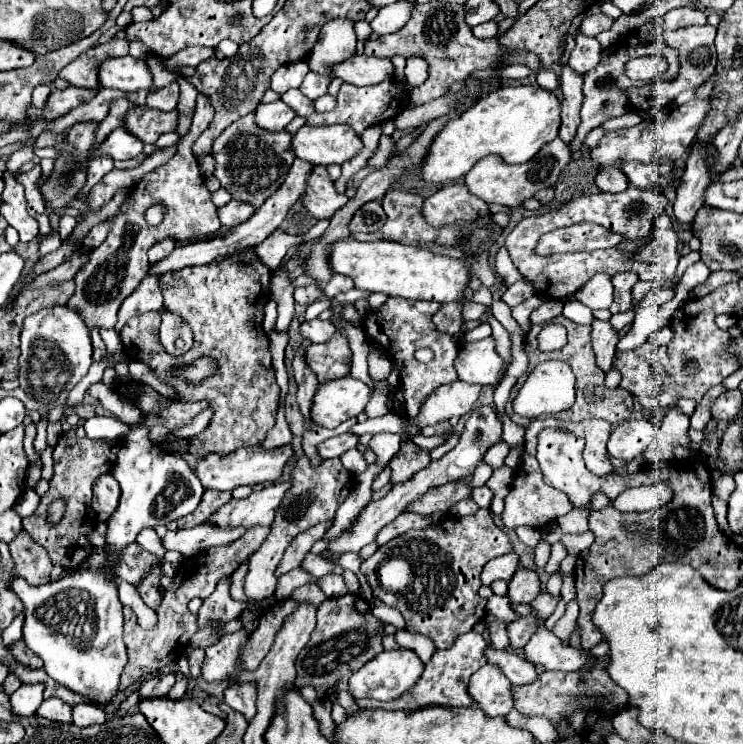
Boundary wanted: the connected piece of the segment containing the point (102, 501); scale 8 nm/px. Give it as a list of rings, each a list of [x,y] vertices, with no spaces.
[[[103,474],[95,480],[91,508],[97,514],[100,522],[107,522],[113,514],[113,510],[119,502],[119,496],[121,496],[119,484],[115,482],[115,478],[111,474]]]

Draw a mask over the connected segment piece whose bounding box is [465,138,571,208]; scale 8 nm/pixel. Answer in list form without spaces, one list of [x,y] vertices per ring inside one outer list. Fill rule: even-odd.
[[[555,138],[553,142],[545,144],[535,156],[533,160],[519,164],[519,166],[507,166],[503,164],[499,158],[495,156],[487,156],[481,158],[465,176],[465,186],[469,188],[469,192],[477,198],[481,198],[487,204],[501,204],[501,206],[509,206],[509,208],[519,208],[523,204],[523,200],[533,198],[541,188],[549,188],[557,182],[559,172],[567,166],[567,162],[571,160],[571,152],[569,146],[561,140]]]

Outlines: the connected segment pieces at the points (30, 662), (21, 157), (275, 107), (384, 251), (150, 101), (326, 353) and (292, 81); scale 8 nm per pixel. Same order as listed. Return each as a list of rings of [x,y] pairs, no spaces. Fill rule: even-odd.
[[[23,640],[15,642],[15,646],[11,646],[11,654],[19,664],[25,664],[29,668],[41,668],[43,660],[35,658],[35,654],[31,654],[31,650],[27,650],[27,646],[23,646]]]
[[[27,142],[22,149],[11,154],[6,162],[7,170],[16,173],[22,165],[32,161],[33,146],[35,146],[35,142]]]
[[[275,100],[271,104],[259,104],[255,110],[257,126],[263,126],[271,132],[283,130],[295,116],[297,114],[283,100]]]
[[[349,236],[345,240],[335,240],[327,244],[327,254],[329,254],[329,266],[335,274],[349,276],[355,282],[355,288],[367,290],[367,292],[383,292],[387,296],[399,296],[399,298],[411,298],[411,300],[435,300],[445,304],[445,302],[461,300],[463,298],[461,292],[467,288],[469,268],[463,260],[439,256],[429,250],[405,246],[399,242],[361,242]]]
[[[171,82],[165,88],[159,88],[147,96],[147,106],[157,108],[157,110],[175,110],[179,102],[179,84]]]
[[[335,332],[329,342],[313,344],[311,350],[307,350],[307,364],[311,370],[315,370],[319,382],[347,376],[351,366],[351,350],[347,338],[341,332]]]
[[[305,60],[283,64],[271,76],[271,90],[277,94],[283,94],[289,88],[299,88],[307,72],[309,72],[309,64]]]

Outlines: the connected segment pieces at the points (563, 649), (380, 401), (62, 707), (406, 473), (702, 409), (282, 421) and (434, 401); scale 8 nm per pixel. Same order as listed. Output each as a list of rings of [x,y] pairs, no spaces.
[[[545,626],[543,630],[533,634],[533,638],[523,648],[523,652],[533,666],[543,666],[545,670],[563,670],[563,672],[581,670],[589,656],[589,652],[585,650],[563,646],[561,640]]]
[[[373,380],[373,382],[375,385],[375,392],[372,394],[367,406],[365,406],[365,414],[367,414],[369,418],[377,418],[377,416],[383,416],[383,414],[389,412],[387,407],[388,381],[383,380],[377,382]]]
[[[49,698],[43,700],[43,704],[37,710],[37,716],[47,718],[51,722],[61,722],[61,724],[69,724],[71,722],[71,706],[59,698]]]
[[[409,438],[403,440],[399,452],[391,458],[389,468],[391,468],[391,482],[393,484],[401,484],[407,482],[407,478],[411,478],[417,470],[429,466],[431,458],[429,458],[429,450],[415,446]]]
[[[717,384],[717,386],[713,386],[713,388],[709,388],[709,390],[705,392],[703,402],[697,404],[697,408],[695,408],[693,416],[691,416],[691,428],[695,428],[695,430],[703,430],[703,428],[705,428],[705,424],[711,420],[713,400],[715,400],[721,392],[725,392],[725,390],[727,390],[727,388],[725,388],[723,384]]]
[[[279,399],[275,426],[267,432],[265,440],[263,440],[263,442],[259,442],[259,446],[261,446],[261,448],[265,448],[265,450],[285,446],[285,444],[289,444],[289,442],[291,442],[291,438],[293,438],[293,434],[291,434],[289,426],[287,426],[285,408],[283,407],[285,407],[285,401]]]
[[[463,380],[453,382],[451,386],[439,386],[439,390],[435,390],[431,398],[427,398],[427,406],[423,406],[423,414],[419,414],[419,418],[411,418],[411,422],[425,428],[445,418],[465,416],[473,410],[479,398],[479,390],[481,386],[471,386]]]

